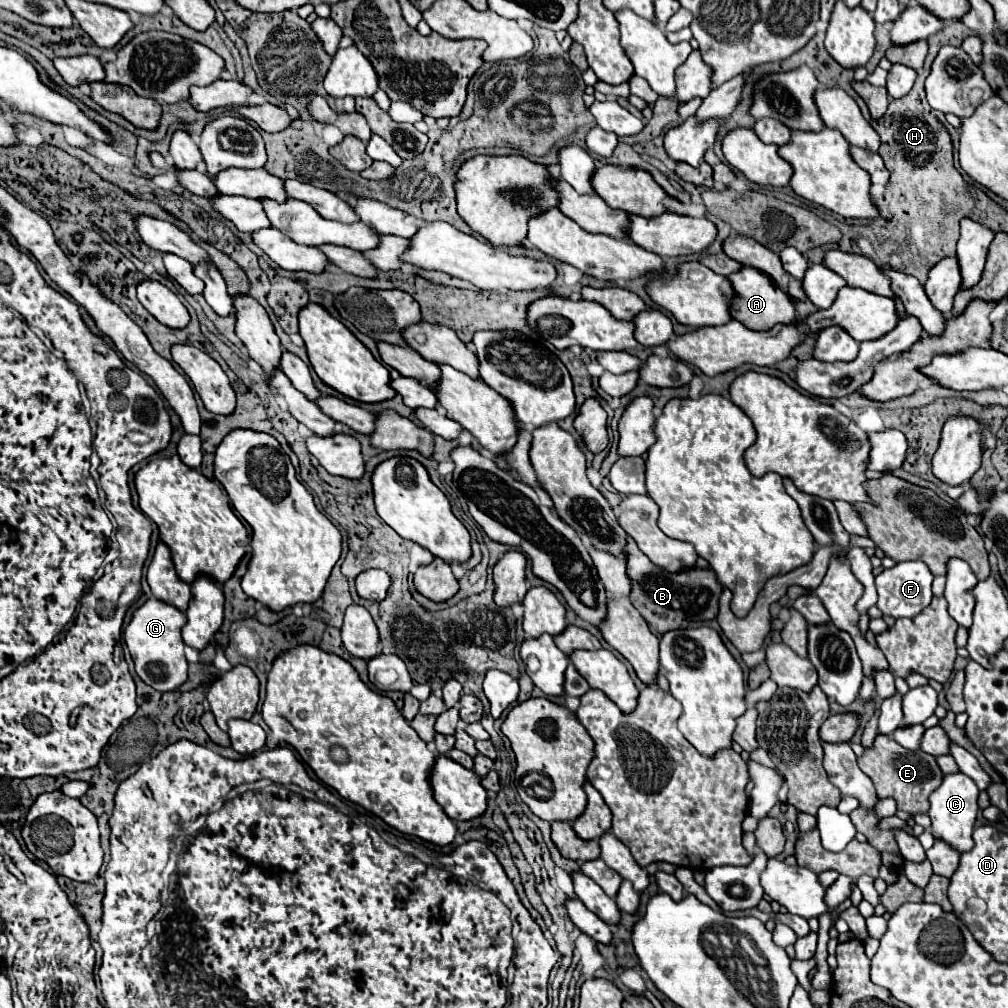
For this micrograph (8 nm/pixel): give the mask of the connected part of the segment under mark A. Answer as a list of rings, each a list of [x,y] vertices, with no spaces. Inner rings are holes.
[[[742,266],[740,272],[734,272],[732,276],[728,276],[728,282],[732,284],[732,290],[736,292],[736,300],[730,304],[732,318],[738,322],[744,322],[746,328],[770,330],[778,322],[790,324],[796,318],[794,302],[780,288],[776,288],[776,284],[772,284],[768,276],[764,276],[762,272],[756,272],[756,268]]]

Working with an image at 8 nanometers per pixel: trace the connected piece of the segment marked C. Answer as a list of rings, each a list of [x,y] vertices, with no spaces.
[[[962,772],[944,776],[940,788],[930,794],[930,812],[928,814],[932,818],[932,826],[930,826],[932,836],[950,844],[950,848],[954,848],[960,854],[972,850],[972,844],[974,844],[972,830],[974,830],[974,822],[978,816],[976,800],[978,800],[978,788],[976,788],[974,780],[970,780]]]

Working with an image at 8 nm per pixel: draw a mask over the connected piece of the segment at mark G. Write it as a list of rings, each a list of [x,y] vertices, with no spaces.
[[[150,598],[144,606],[140,606],[134,612],[132,622],[124,630],[124,642],[134,660],[136,674],[140,676],[142,682],[146,682],[158,692],[172,692],[186,682],[188,662],[184,658],[184,642],[180,636],[184,624],[186,624],[184,612],[156,598]]]

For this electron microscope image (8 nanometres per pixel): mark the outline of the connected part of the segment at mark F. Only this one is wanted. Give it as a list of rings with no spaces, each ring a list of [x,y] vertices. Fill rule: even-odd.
[[[916,560],[898,562],[894,568],[884,570],[880,576],[876,576],[876,588],[878,588],[876,606],[882,610],[882,614],[888,614],[892,618],[916,616],[932,600],[932,580],[934,580],[934,576],[924,562],[916,562]]]

